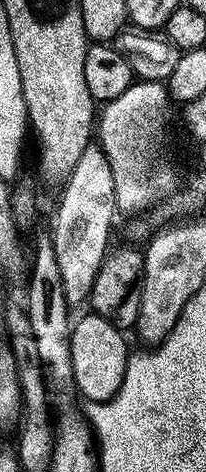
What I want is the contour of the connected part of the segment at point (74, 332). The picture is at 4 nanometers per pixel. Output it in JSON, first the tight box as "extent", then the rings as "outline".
{"extent":[69,314,131,402],"outline":[[[86,314],[85,317],[82,318],[81,321],[74,323],[72,325],[69,341],[71,342],[71,370],[73,371],[73,382],[72,387],[74,389],[78,388],[79,391],[82,392],[83,395],[86,396],[86,401],[89,402],[104,402],[110,400],[115,393],[119,390],[119,386],[123,386],[123,378],[125,377],[125,371],[127,370],[127,362],[129,361],[131,355],[131,348],[128,348],[125,345],[125,336],[126,333],[122,331],[122,329],[115,327],[111,322],[107,322],[107,318],[99,318],[98,316],[92,314]]]}

